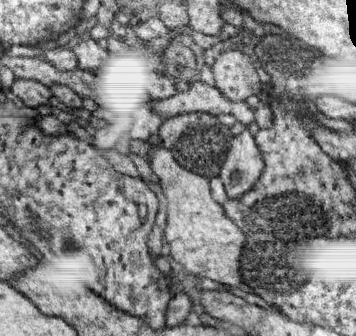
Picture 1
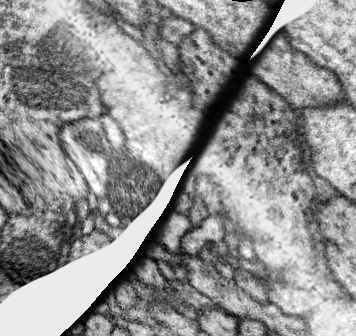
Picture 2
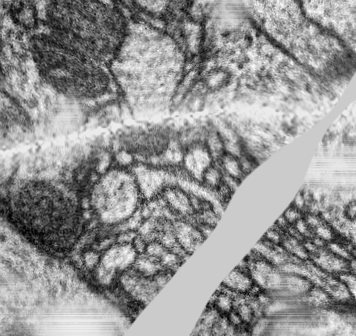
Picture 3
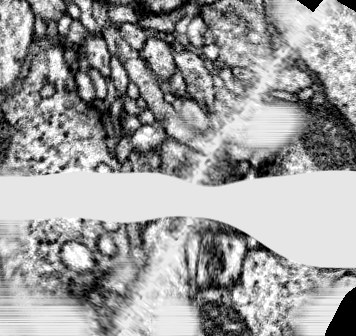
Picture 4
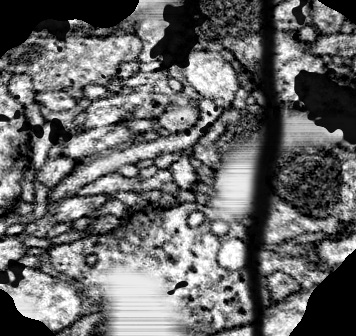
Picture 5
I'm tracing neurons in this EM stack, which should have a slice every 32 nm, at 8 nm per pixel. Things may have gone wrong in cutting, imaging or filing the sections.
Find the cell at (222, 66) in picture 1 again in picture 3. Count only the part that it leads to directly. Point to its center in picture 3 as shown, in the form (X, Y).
(117, 196)

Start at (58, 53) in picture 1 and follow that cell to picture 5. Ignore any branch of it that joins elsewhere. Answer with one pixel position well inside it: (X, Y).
(55, 168)

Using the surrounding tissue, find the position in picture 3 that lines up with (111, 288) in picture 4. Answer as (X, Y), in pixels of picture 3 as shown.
(187, 75)

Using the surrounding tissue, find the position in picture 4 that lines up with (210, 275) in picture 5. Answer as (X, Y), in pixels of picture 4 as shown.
(51, 232)

